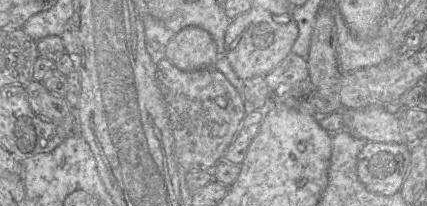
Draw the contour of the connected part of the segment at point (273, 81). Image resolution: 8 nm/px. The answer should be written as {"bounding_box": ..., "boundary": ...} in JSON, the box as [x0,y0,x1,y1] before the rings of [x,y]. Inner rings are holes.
{"bounding_box":[264,53,309,95],"boundary":[[[290,53],[264,76],[264,81],[274,95],[281,95],[308,77],[309,71],[306,59]]]}

